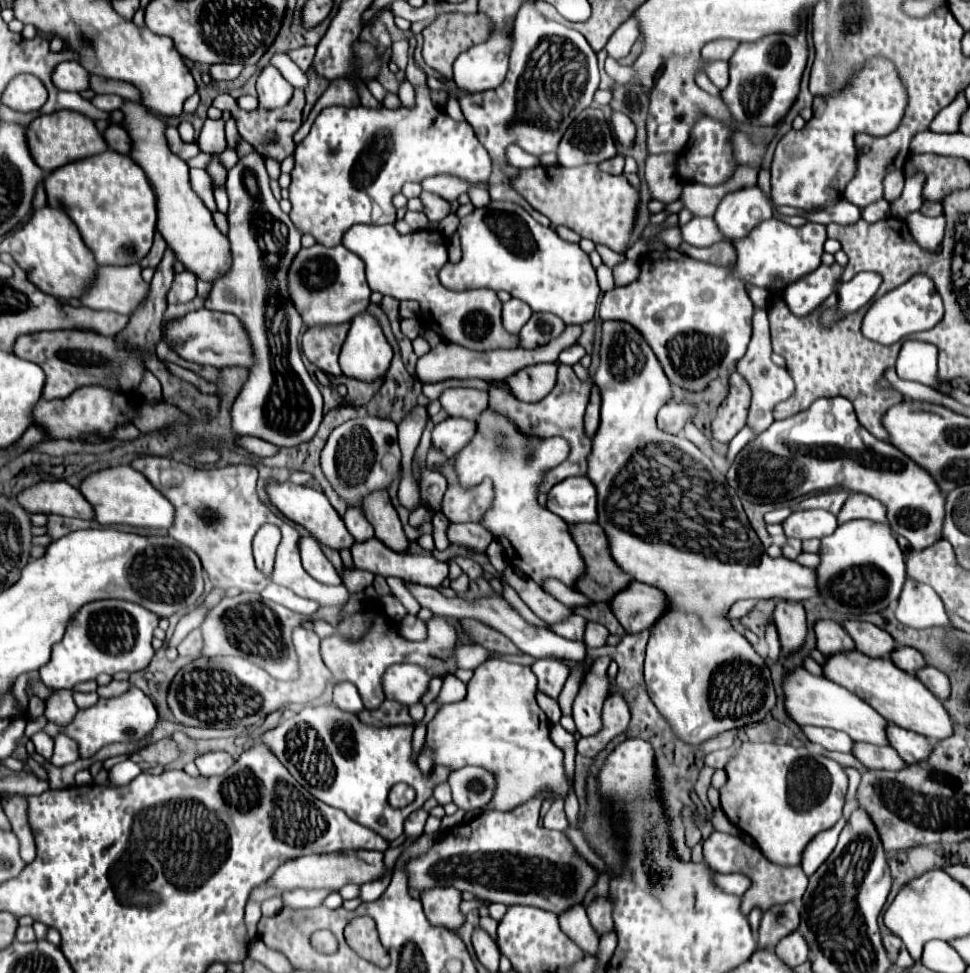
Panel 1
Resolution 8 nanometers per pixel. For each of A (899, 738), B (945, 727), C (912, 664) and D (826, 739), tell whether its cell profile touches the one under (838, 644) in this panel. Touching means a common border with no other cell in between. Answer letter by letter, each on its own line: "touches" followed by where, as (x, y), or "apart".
A: apart
B: touches (841, 652)
C: apart
D: apart

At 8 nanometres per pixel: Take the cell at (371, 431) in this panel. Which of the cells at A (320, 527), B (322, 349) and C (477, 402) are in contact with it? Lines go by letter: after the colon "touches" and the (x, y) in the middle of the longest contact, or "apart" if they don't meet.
A: touches (347, 529)
B: apart
C: apart

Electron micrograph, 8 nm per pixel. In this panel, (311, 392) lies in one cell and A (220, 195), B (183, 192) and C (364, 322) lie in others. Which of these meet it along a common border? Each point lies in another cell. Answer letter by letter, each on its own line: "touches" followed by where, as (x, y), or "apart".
A: touches (228, 198)
B: touches (227, 250)
C: apart

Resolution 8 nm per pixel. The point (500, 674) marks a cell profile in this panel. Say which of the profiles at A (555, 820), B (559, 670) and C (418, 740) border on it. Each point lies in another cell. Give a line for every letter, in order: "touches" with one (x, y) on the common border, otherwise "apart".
A: touches (556, 797)
B: touches (535, 676)
C: touches (426, 734)

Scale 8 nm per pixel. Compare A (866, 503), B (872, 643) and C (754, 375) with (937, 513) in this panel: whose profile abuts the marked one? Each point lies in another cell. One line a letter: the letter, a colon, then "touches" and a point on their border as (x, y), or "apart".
A: touches (876, 499)
B: apart
C: touches (764, 430)

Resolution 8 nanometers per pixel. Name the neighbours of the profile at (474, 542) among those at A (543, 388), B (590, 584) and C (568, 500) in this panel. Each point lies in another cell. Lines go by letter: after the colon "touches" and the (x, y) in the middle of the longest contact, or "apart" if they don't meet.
A: apart
B: apart
C: apart

